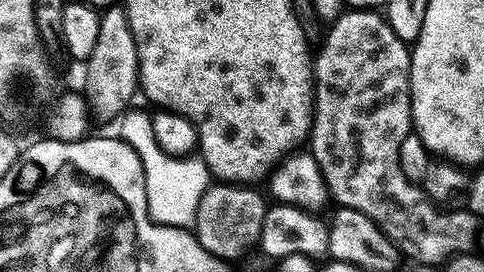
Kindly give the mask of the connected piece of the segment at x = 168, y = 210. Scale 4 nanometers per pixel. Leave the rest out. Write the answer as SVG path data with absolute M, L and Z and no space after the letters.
M148 111L128 112L120 117L122 120L119 136L133 147L135 154L139 154L141 159L145 175L145 201L149 207L150 218L156 224L192 229L195 214L199 210L199 198L203 198L211 183L209 167L204 160L193 154L170 156L168 152L163 151L155 138L152 115Z

